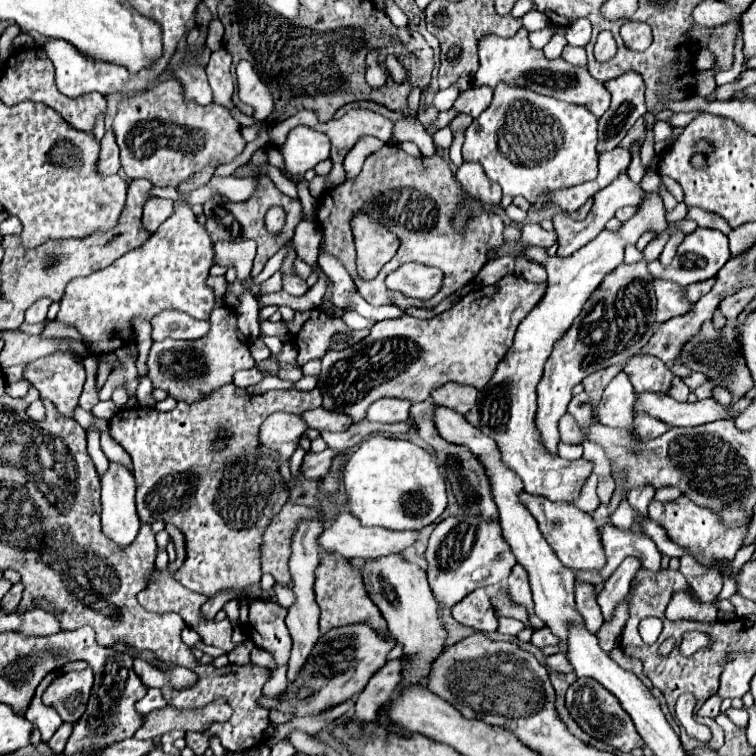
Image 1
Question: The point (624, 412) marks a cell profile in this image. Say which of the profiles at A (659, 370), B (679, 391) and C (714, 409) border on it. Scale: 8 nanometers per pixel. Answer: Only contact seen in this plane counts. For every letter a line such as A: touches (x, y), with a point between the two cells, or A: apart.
A: touches (629, 381)
B: apart
C: touches (633, 404)

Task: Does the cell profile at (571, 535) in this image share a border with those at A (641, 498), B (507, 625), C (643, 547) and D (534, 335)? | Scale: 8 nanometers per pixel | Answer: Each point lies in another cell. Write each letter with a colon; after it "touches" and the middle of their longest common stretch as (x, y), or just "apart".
A: apart
B: apart
C: touches (603, 549)
D: touches (547, 498)

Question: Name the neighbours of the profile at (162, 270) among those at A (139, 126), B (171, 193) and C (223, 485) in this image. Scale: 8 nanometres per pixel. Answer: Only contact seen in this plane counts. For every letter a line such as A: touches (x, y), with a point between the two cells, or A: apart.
A: touches (198, 170)
B: touches (177, 193)
C: apart

